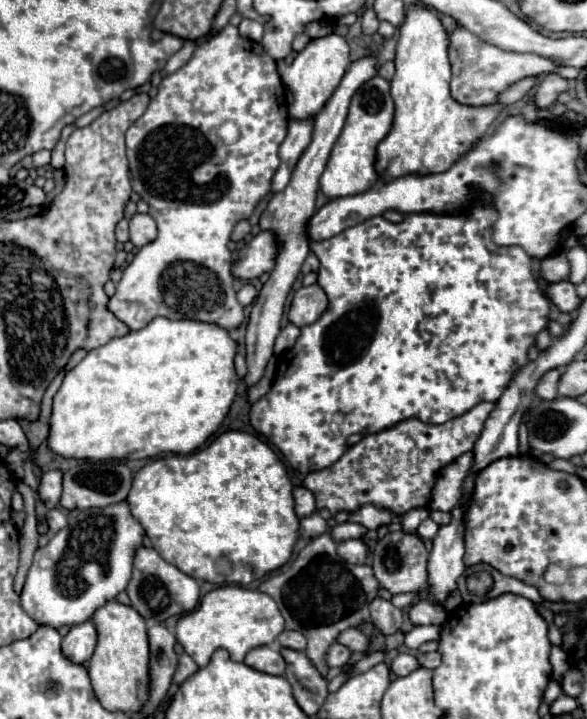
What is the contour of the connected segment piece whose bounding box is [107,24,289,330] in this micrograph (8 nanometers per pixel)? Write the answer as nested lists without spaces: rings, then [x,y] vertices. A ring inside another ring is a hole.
[[[227,24],[221,32],[217,32],[215,36],[211,36],[207,42],[203,42],[191,56],[191,60],[181,66],[177,72],[173,74],[167,74],[163,76],[161,84],[159,84],[159,92],[157,96],[151,98],[149,102],[149,108],[147,112],[127,130],[127,158],[129,158],[129,168],[131,168],[131,184],[133,184],[133,190],[139,192],[139,196],[149,204],[149,214],[153,216],[153,220],[157,222],[157,228],[159,228],[159,236],[149,242],[147,246],[143,246],[133,262],[123,270],[123,278],[119,280],[117,284],[117,290],[115,294],[109,298],[107,302],[107,310],[111,314],[115,314],[129,330],[141,330],[145,328],[153,318],[157,316],[163,316],[163,318],[169,318],[169,320],[181,320],[181,318],[187,318],[187,320],[201,320],[205,324],[217,324],[219,328],[223,330],[235,330],[241,322],[243,322],[243,306],[237,302],[237,296],[235,296],[235,276],[233,276],[233,258],[231,258],[231,252],[227,248],[229,244],[229,236],[231,236],[231,230],[233,226],[243,220],[243,218],[249,218],[251,212],[255,210],[257,202],[271,190],[271,182],[273,182],[273,176],[279,168],[279,146],[287,134],[287,102],[285,102],[285,90],[283,90],[283,82],[277,74],[277,66],[275,66],[275,60],[261,48],[261,44],[253,44],[251,40],[243,38],[237,30],[237,26],[231,26]],[[223,122],[235,122],[239,126],[239,140],[233,142],[233,144],[223,144],[217,136],[217,130]]]

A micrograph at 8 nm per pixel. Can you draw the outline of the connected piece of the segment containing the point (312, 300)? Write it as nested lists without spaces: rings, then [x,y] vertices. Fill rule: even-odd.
[[[319,284],[303,286],[295,292],[291,308],[289,308],[289,320],[303,328],[307,324],[313,324],[319,320],[319,316],[327,308],[327,296],[323,294],[323,288]]]

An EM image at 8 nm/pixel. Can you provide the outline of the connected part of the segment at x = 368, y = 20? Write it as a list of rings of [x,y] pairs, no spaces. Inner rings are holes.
[[[365,8],[365,10],[363,10],[363,16],[361,16],[361,26],[363,26],[363,32],[365,32],[365,34],[373,34],[373,32],[377,32],[379,18],[377,18],[375,10],[371,10],[371,8]]]

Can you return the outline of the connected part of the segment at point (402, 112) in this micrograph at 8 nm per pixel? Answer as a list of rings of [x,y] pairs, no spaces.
[[[411,6],[409,14],[407,14],[407,18],[405,18],[405,22],[401,24],[399,30],[401,30],[401,38],[399,38],[397,56],[395,56],[397,72],[391,80],[391,96],[393,96],[395,106],[393,126],[389,130],[389,134],[379,142],[377,160],[375,160],[375,170],[377,170],[381,182],[391,182],[395,178],[409,176],[409,174],[411,176],[427,176],[427,174],[447,172],[463,154],[473,150],[473,146],[477,144],[477,140],[481,140],[485,136],[489,124],[497,118],[497,114],[505,106],[525,98],[537,82],[537,78],[523,78],[521,82],[507,88],[499,96],[499,102],[493,104],[493,106],[481,106],[481,108],[461,106],[449,94],[449,80],[451,80],[451,66],[449,66],[449,58],[447,58],[449,34],[443,30],[441,20],[425,8]]]

